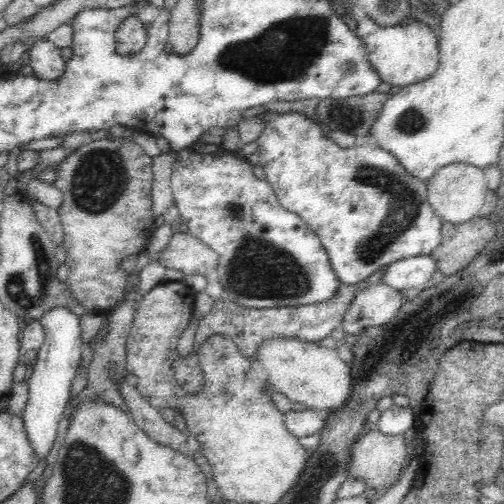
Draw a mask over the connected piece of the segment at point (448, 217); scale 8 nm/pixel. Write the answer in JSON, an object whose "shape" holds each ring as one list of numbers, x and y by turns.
{"shape":[[452,163,439,168,427,182,427,202,434,214,447,224,464,224,479,216,489,191,484,172,464,163]]}

